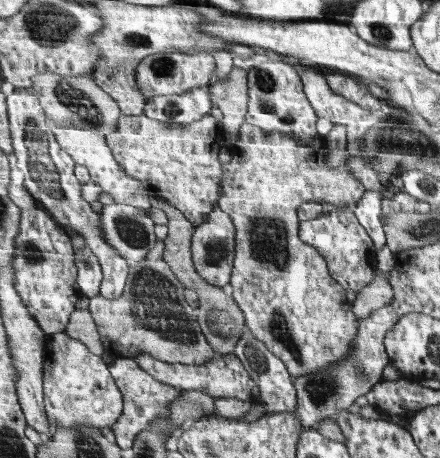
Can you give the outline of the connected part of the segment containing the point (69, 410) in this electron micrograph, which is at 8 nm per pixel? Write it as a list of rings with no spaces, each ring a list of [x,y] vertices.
[[[65,333],[53,334],[48,338],[45,352],[45,406],[50,418],[50,430],[56,434],[58,426],[70,428],[78,424],[88,424],[97,428],[112,427],[121,418],[125,410],[124,395],[117,385],[108,363],[96,355],[86,343],[71,339]]]

